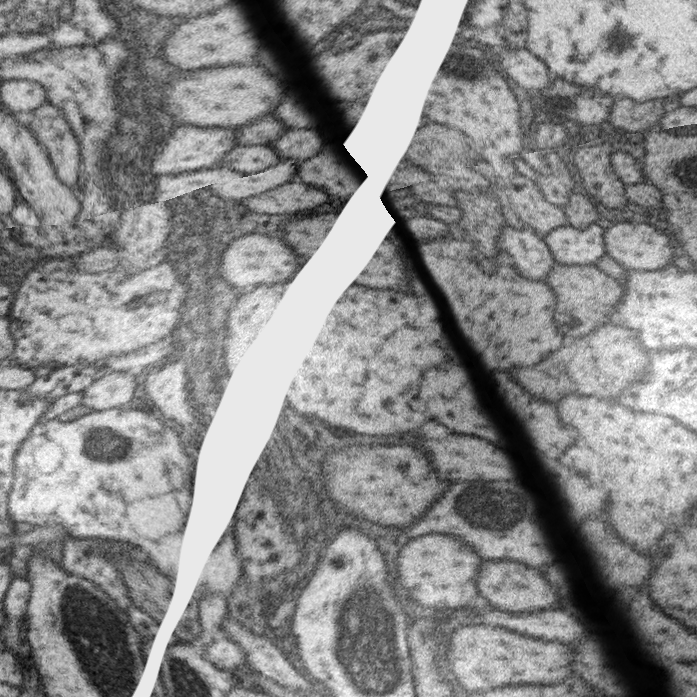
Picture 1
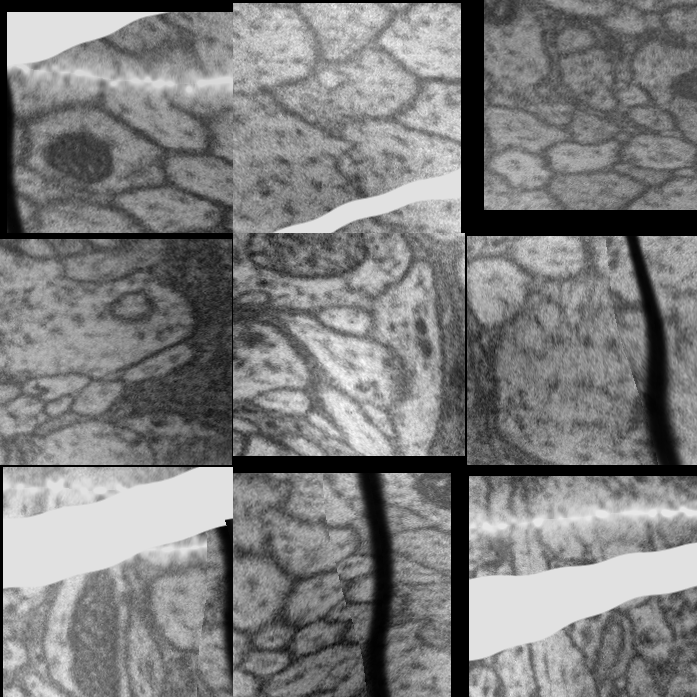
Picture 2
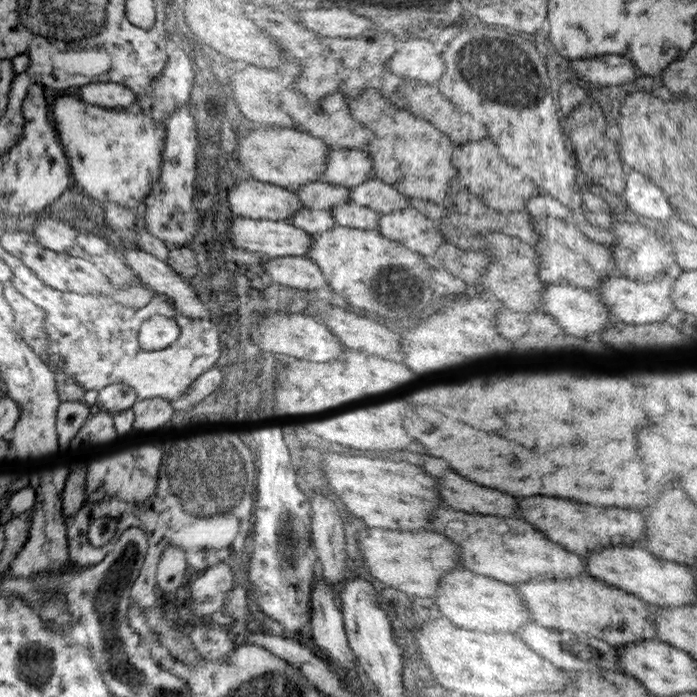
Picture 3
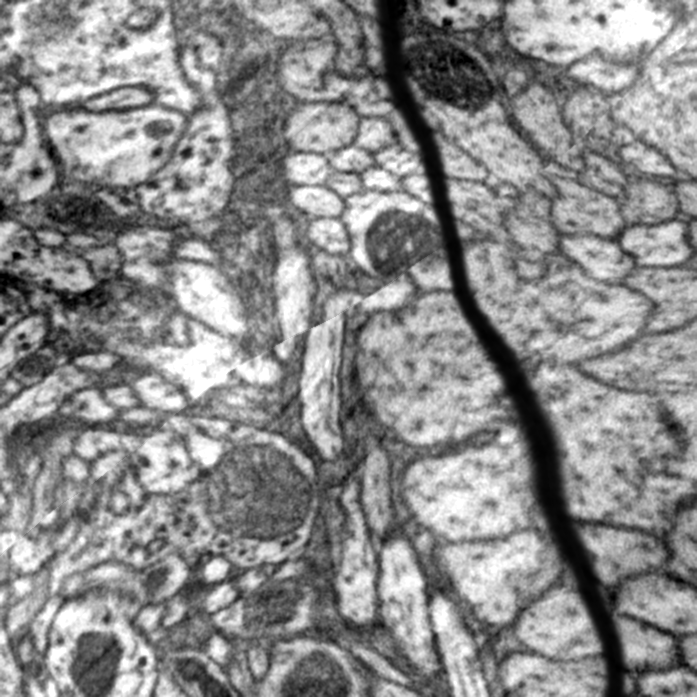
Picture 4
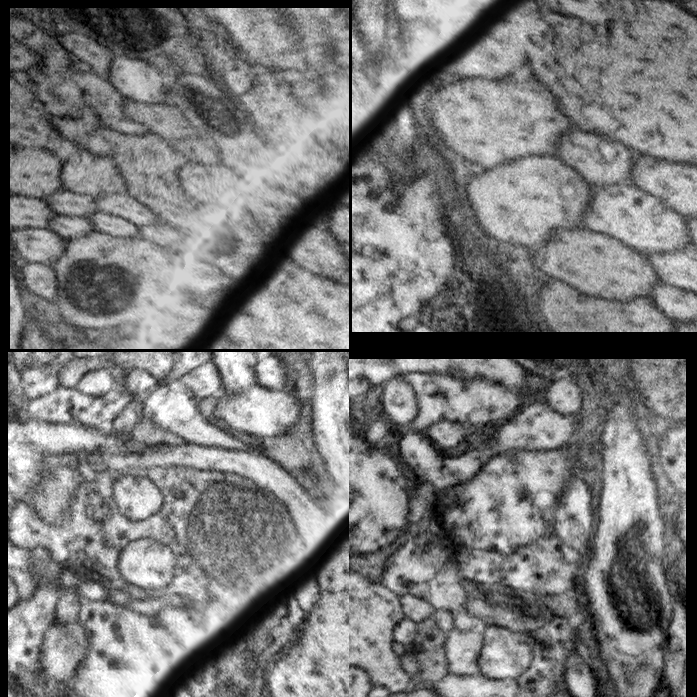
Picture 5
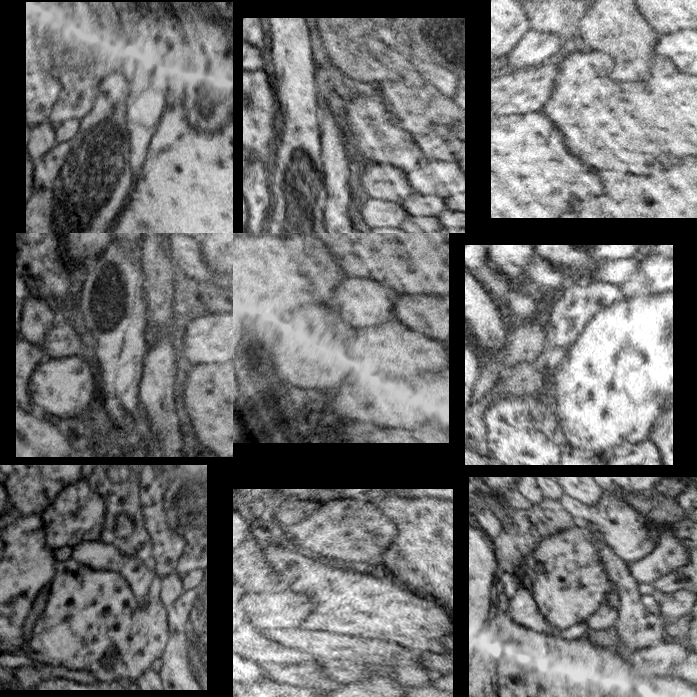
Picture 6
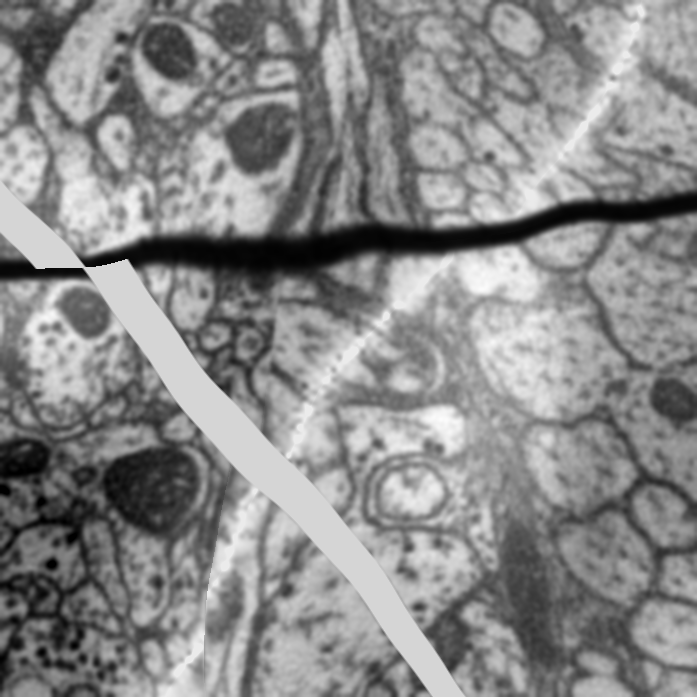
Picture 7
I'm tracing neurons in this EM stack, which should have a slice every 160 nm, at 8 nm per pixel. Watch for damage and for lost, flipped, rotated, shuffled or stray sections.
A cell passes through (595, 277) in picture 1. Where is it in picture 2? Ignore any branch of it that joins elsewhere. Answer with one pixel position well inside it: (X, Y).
(345, 22)

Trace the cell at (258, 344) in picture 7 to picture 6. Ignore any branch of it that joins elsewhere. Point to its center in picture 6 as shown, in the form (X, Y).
(38, 316)

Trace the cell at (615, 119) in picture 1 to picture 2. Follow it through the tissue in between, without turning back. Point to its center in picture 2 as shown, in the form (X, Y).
(680, 20)

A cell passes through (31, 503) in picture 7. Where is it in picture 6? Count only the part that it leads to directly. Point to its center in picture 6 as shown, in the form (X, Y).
(546, 681)

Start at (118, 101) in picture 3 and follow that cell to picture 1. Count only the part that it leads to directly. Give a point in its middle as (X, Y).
(15, 96)

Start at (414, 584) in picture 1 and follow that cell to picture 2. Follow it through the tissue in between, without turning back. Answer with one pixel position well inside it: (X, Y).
(189, 606)

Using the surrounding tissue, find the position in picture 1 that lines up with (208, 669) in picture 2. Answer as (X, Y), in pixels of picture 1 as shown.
(497, 672)

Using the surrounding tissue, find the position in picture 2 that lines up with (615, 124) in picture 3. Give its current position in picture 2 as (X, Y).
(625, 50)

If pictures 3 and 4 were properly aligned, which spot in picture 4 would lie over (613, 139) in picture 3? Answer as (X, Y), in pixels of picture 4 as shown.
(564, 137)

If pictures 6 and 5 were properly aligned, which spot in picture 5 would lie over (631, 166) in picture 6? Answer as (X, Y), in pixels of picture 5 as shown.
(617, 17)

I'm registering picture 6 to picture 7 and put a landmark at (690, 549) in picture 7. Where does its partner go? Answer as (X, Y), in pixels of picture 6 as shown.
(409, 329)

